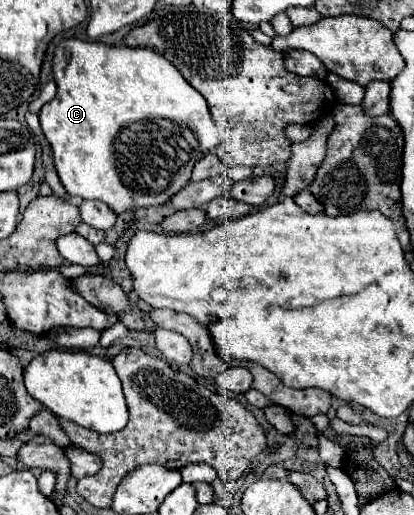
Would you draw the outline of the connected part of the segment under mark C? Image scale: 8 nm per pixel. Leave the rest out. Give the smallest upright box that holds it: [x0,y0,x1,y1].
[39,39,221,215]

